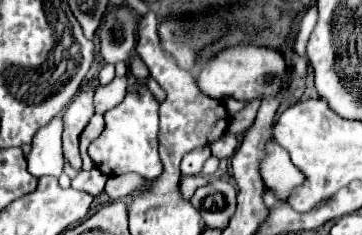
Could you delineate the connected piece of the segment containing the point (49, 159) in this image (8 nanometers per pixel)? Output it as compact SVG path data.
M61 110L33 138L33 148L31 148L31 154L27 156L27 164L29 164L27 170L35 178L41 178L45 174L55 176L55 178L61 176L61 168L63 168L63 146L61 146L63 114L65 114L65 110Z

